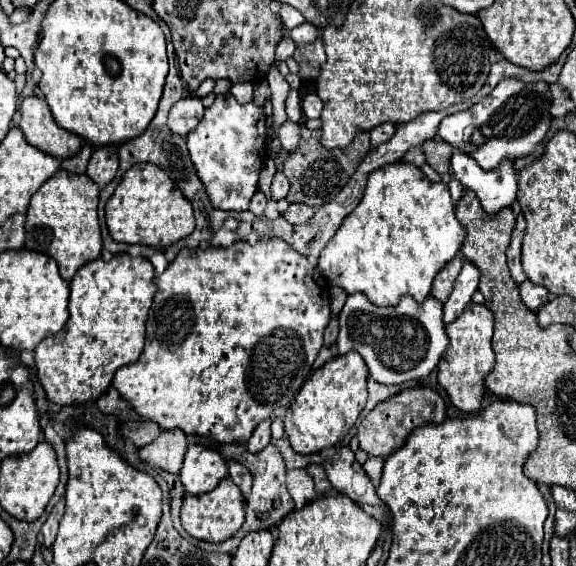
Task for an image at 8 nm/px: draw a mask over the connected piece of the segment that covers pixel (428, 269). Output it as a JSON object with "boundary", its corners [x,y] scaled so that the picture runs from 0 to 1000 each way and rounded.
{"boundary":[[[679,288],[637,320],[627,359],[554,451],[554,479],[602,518],[627,514],[648,539],[686,539],[696,521],[738,532],[762,475],[797,447],[807,405],[790,383],[780,330],[745,320],[714,288]]]}

